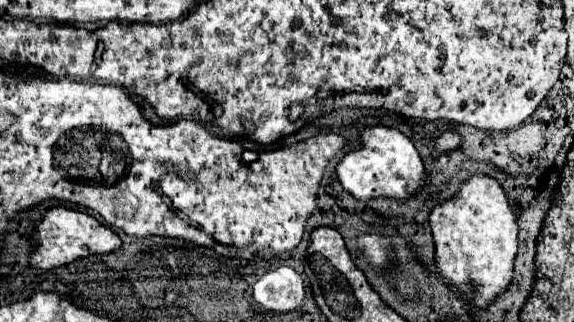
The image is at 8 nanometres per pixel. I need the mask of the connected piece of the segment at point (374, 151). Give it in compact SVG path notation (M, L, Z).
M371 127L363 131L361 149L349 151L337 165L337 177L341 185L361 201L369 199L397 199L407 203L421 187L425 187L425 167L409 137L393 127Z

